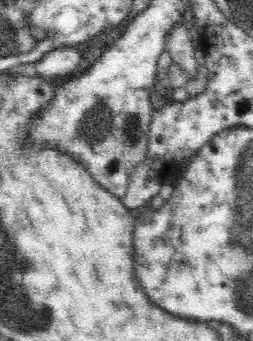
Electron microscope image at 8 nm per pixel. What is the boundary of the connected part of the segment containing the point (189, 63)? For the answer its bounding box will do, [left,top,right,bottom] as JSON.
[167,24,199,80]

